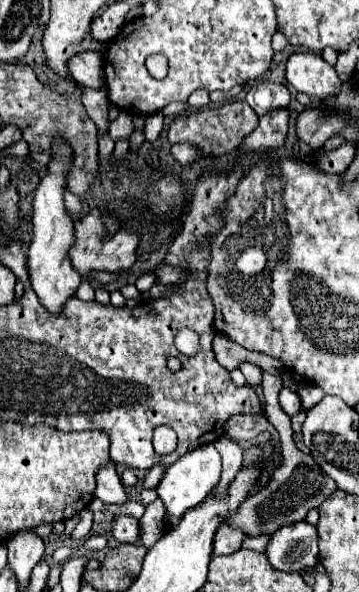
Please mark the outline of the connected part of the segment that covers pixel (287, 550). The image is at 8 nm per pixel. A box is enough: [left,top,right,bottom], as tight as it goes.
[266,522,318,572]

